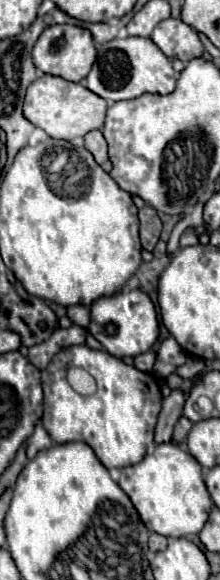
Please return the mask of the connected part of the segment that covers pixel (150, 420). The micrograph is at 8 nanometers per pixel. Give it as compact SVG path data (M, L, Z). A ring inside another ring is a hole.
M85 344L83 346L69 346L61 350L59 354L53 356L51 364L41 372L41 382L43 382L43 426L49 432L49 436L57 444L67 444L67 442L85 442L93 448L95 456L101 460L105 468L125 468L131 464L137 464L145 452L147 446L153 442L153 430L157 422L157 414L161 410L161 390L153 374L139 372L137 368L121 362L119 358L103 352L103 350L91 350ZM71 366L81 366L87 370L95 380L97 380L97 392L91 396L81 396L77 394L65 380L67 368Z

